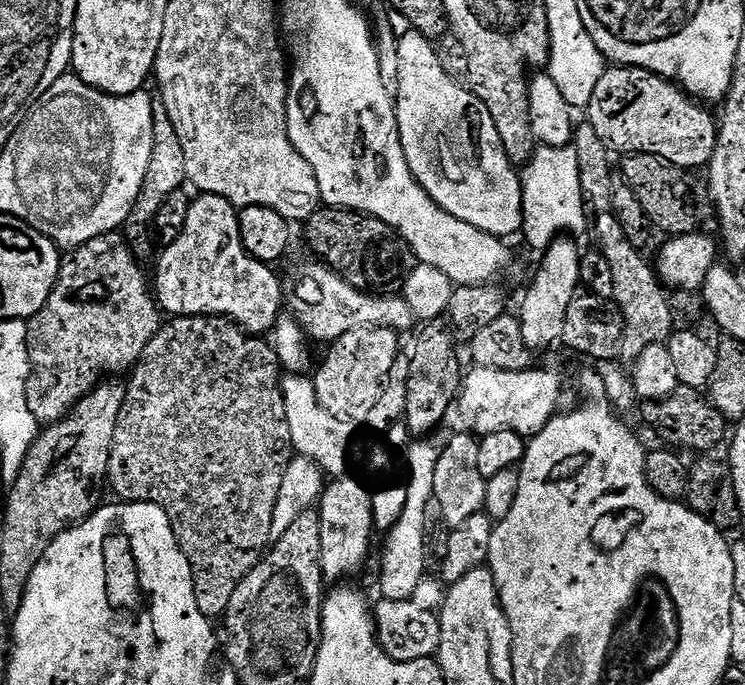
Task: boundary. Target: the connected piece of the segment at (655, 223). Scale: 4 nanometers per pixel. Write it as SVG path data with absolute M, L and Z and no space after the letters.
M633 153L627 155L622 164L625 185L642 204L645 217L655 231L667 237L685 236L699 231L712 214L714 206L707 187L698 182L695 173L689 169L674 167L657 159L656 156Z

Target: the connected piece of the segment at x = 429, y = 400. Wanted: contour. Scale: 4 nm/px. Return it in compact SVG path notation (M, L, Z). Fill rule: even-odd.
M428 322L416 336L416 345L409 362L408 385L406 386L406 408L402 419L403 426L409 428L416 438L424 438L444 420L448 407L453 407L462 388L462 371L460 360L456 357L458 344L453 333L443 323ZM453 399L453 400L452 400Z

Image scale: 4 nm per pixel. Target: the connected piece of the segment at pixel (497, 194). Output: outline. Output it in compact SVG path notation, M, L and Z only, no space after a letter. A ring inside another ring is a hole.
M439 62L432 63L432 76L408 76L414 80L402 82L402 86L398 89L398 95L404 100L416 100L416 104L400 104L395 105L396 109L396 125L398 126L398 134L402 142L402 150L406 162L410 166L410 170L414 174L416 181L422 186L422 190L426 190L426 194L431 198L443 212L450 214L454 218L458 218L462 222L466 222L470 227L478 229L497 238L509 238L521 231L524 222L524 209L522 207L522 180L518 175L517 169L514 167L508 155L505 154L504 148L500 144L500 139L496 137L496 130L492 127L492 119L488 117L488 113L478 107L478 101L471 91L457 77L449 74Z

